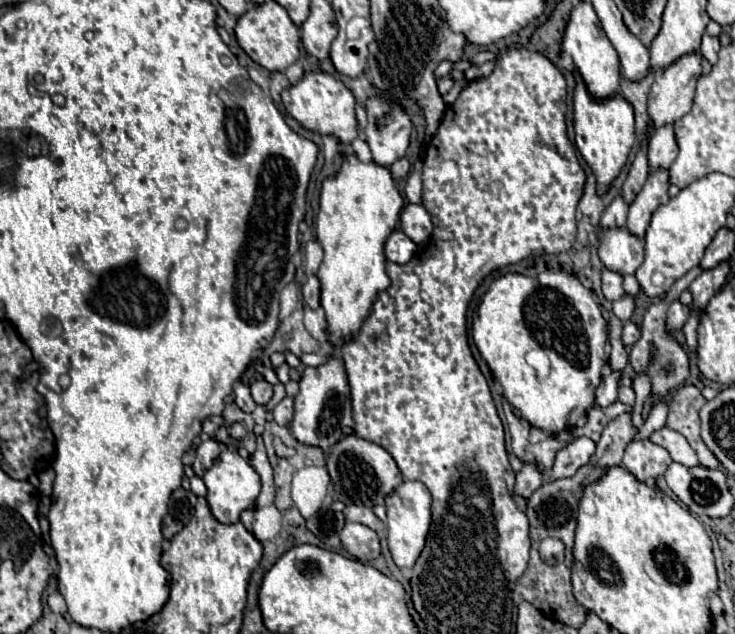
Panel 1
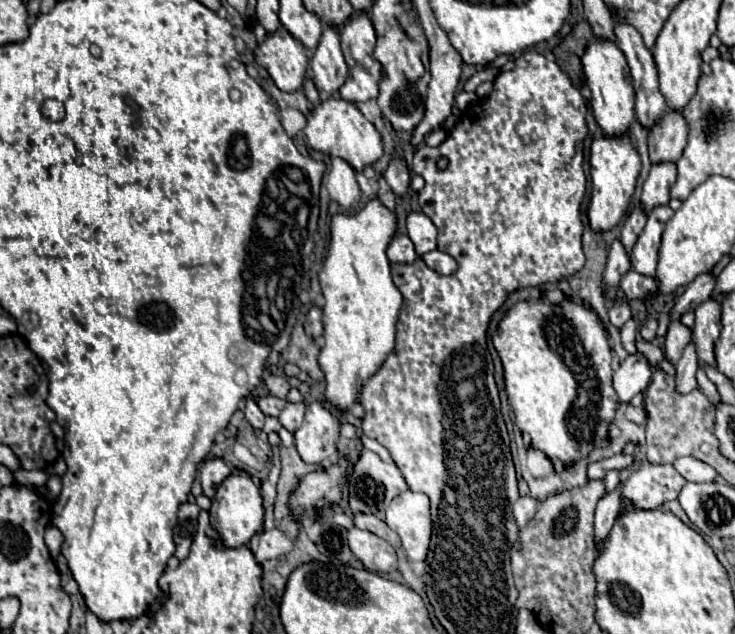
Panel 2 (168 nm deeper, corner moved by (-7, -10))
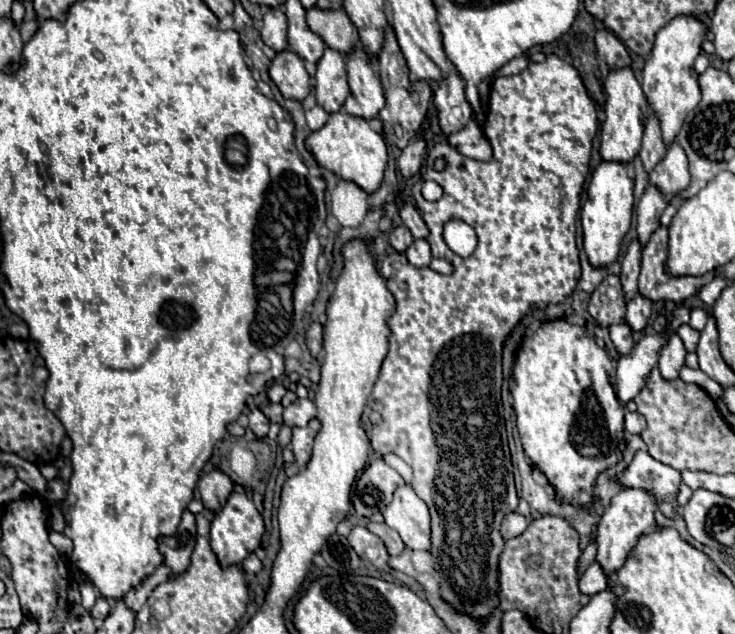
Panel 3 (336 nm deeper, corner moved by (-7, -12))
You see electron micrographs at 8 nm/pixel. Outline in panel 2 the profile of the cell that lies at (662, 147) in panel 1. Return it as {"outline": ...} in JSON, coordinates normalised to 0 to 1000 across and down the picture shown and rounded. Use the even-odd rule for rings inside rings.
{"outline":[[[890,259],[882,284],[876,287],[871,325],[876,325],[876,338],[882,338],[893,325],[906,325],[912,315],[912,293],[920,284],[920,259]]]}

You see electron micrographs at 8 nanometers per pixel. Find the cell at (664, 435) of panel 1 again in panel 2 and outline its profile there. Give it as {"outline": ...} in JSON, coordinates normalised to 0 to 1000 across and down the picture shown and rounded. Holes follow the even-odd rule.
{"outline":[[[939,719],[922,722],[922,726],[917,729],[917,738],[920,738],[936,760],[971,760],[971,754],[977,751],[977,744],[974,744],[969,735],[952,729],[952,726],[947,726],[947,722],[939,722]]]}

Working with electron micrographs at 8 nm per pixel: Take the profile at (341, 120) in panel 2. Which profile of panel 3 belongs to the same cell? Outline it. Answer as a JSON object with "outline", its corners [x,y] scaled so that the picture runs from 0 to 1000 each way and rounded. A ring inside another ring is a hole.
{"outline":[[[465,174],[452,177],[446,192],[416,218],[416,232],[427,243],[435,262],[452,268],[468,284],[484,287],[498,303],[509,303],[520,287],[522,265],[528,256],[525,227],[522,227],[522,218],[514,208],[509,208],[495,186],[479,183]]]}

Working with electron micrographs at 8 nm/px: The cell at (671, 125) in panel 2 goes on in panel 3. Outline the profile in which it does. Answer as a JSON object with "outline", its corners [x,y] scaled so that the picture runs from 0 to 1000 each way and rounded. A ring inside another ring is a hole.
{"outline":[[[914,224],[906,230],[906,246],[884,271],[884,287],[895,293],[912,315],[920,309],[920,303],[936,293],[936,284],[939,284],[939,274],[936,274],[933,240],[922,224]]]}

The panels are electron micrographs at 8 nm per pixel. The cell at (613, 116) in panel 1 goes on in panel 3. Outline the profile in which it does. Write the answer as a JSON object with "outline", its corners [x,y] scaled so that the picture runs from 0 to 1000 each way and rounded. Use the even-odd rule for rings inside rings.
{"outline":[[[819,252],[805,271],[805,287],[800,293],[800,319],[792,325],[792,360],[795,360],[795,394],[805,420],[827,420],[838,410],[844,397],[844,382],[860,350],[863,322],[863,284],[854,278],[854,265],[846,256]]]}

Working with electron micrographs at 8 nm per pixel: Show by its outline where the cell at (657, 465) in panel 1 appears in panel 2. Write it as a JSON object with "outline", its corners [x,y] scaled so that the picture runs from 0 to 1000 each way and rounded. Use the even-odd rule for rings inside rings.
{"outline":[[[873,729],[844,767],[844,808],[852,804],[852,792],[871,804],[893,804],[903,792],[920,789],[931,763],[933,757],[917,735]]]}

